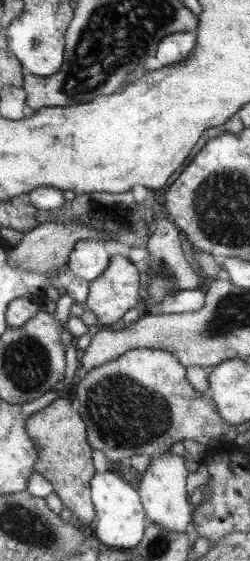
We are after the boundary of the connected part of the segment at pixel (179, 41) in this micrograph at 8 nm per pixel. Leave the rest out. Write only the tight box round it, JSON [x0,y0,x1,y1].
[155,32,195,66]

